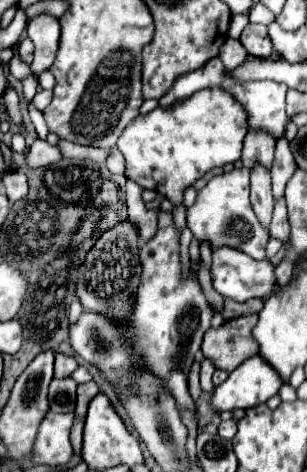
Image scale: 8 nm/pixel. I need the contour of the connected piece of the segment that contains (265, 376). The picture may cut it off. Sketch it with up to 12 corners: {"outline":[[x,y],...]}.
{"outline":[[260,354],[214,390],[216,412],[252,408],[284,380]]}

